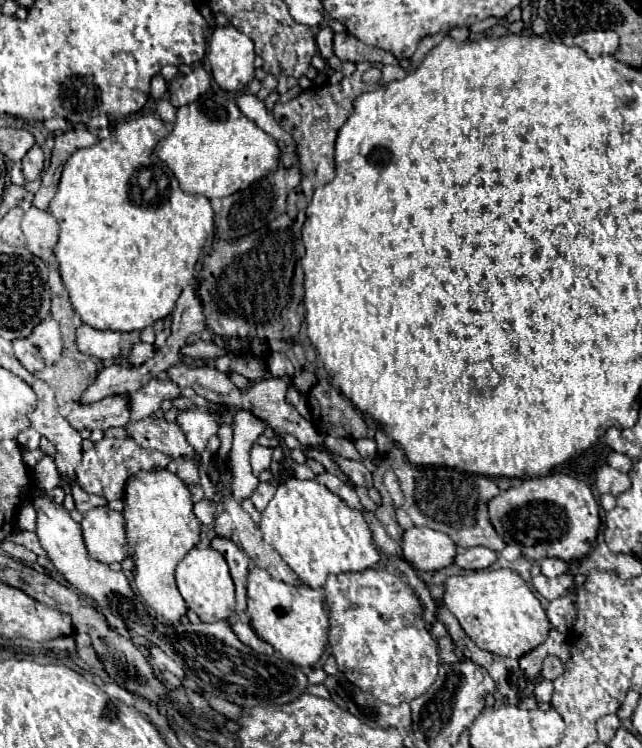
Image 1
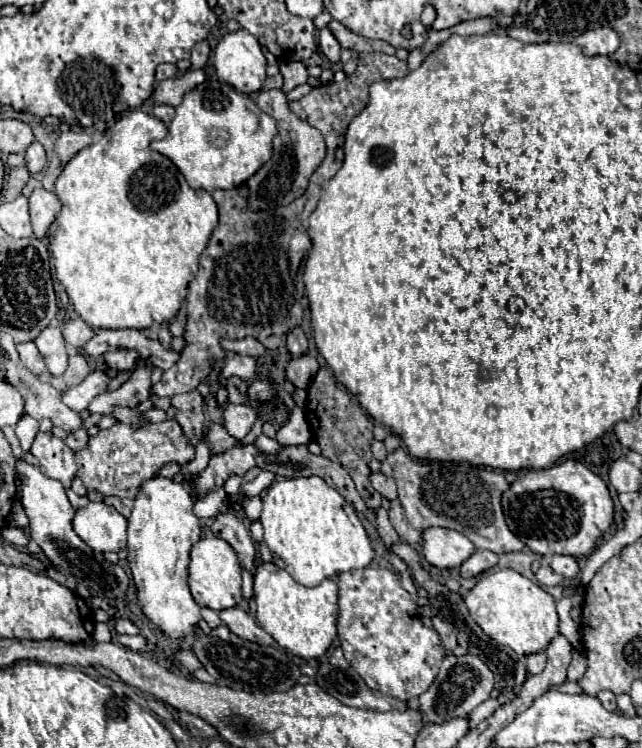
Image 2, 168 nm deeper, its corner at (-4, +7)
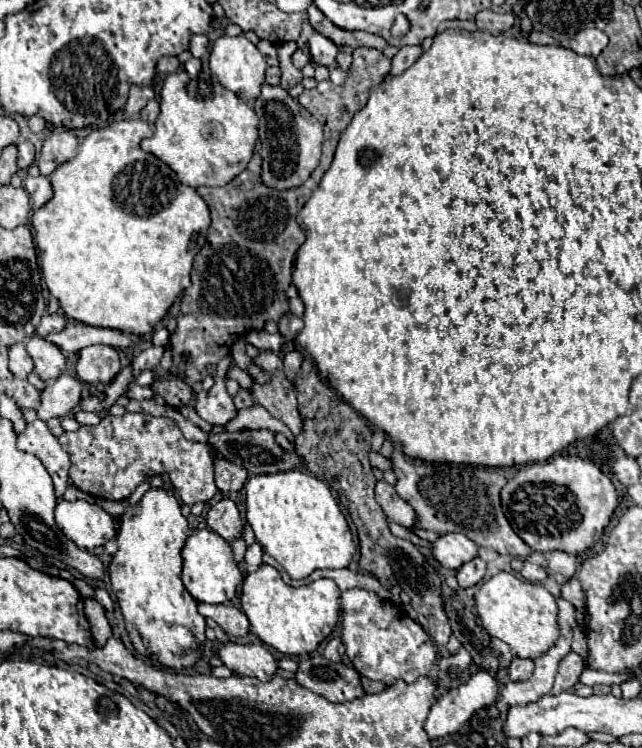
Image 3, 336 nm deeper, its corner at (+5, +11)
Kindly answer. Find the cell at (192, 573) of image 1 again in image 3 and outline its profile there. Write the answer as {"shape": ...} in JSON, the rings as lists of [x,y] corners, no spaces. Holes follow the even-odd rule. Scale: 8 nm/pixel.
{"shape":[[[204,529],[196,531],[188,537],[184,549],[184,567],[182,567],[182,583],[188,593],[202,603],[228,603],[236,595],[236,587],[242,581],[242,573],[232,559],[230,545],[214,531]]]}

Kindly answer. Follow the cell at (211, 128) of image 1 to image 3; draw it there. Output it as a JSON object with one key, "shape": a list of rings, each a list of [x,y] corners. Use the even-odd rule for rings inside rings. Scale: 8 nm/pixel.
{"shape":[[[176,71],[164,79],[164,87],[160,91],[160,117],[156,119],[156,131],[150,139],[142,141],[142,149],[162,159],[172,171],[176,171],[178,179],[184,185],[220,187],[230,183],[236,175],[240,175],[246,169],[250,157],[254,155],[256,139],[258,115],[248,103],[224,89],[220,81],[206,71],[200,71],[198,79],[192,79],[186,71]]]}

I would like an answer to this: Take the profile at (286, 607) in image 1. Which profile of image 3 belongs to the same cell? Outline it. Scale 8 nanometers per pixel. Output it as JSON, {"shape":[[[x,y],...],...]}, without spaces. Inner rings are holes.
{"shape":[[[260,565],[258,571],[246,575],[242,587],[242,611],[250,619],[252,631],[276,651],[298,657],[312,653],[336,627],[340,617],[338,599],[340,589],[332,579],[318,579],[310,585],[290,587],[270,565]]]}

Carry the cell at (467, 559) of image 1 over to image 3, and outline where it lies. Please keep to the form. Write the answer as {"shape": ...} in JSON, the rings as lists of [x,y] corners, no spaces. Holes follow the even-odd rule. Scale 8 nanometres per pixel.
{"shape":[[[474,557],[470,561],[466,561],[466,565],[462,565],[458,571],[456,571],[456,579],[460,583],[460,587],[472,587],[476,583],[482,581],[486,573],[486,561],[482,557]]]}

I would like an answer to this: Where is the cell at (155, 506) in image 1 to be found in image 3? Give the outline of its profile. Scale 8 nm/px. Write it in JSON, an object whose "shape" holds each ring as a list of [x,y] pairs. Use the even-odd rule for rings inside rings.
{"shape":[[[150,487],[144,493],[144,497],[136,505],[128,507],[120,517],[120,529],[116,537],[118,553],[110,563],[112,589],[116,593],[134,649],[144,655],[154,655],[166,667],[182,667],[182,655],[186,655],[188,651],[196,651],[204,641],[204,627],[206,627],[204,617],[198,613],[198,603],[192,599],[192,595],[180,581],[182,571],[180,551],[186,539],[188,539],[188,521],[180,513],[180,503],[174,497],[174,493],[162,487]]]}

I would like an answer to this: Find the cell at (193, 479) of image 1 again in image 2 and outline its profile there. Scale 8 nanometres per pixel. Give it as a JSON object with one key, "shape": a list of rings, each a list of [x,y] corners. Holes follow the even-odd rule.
{"shape":[[[191,391],[191,393],[171,397],[171,405],[177,409],[175,419],[179,421],[183,431],[189,435],[191,443],[197,445],[199,437],[203,435],[203,427],[205,427],[203,397],[199,395],[199,391]]]}

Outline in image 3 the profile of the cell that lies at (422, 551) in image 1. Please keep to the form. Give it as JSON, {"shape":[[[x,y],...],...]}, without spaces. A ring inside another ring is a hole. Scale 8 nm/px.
{"shape":[[[446,533],[432,543],[430,553],[434,561],[438,561],[442,567],[458,569],[462,563],[478,555],[478,545],[462,533]]]}

